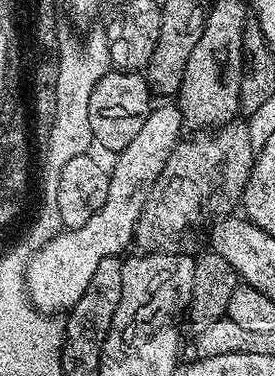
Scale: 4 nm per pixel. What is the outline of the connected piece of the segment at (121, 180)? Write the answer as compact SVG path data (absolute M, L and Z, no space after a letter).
M157 105L144 119L138 136L126 144L124 150L115 155L116 167L111 167L108 176L108 195L106 204L86 220L86 224L77 230L65 229L54 235L44 246L28 259L28 268L24 272L24 283L28 286L28 299L37 310L45 312L67 312L86 292L86 284L94 280L98 264L104 258L119 255L124 245L131 243L136 236L136 225L142 216L152 185L158 180L166 160L172 155L172 149L181 141L179 105Z

